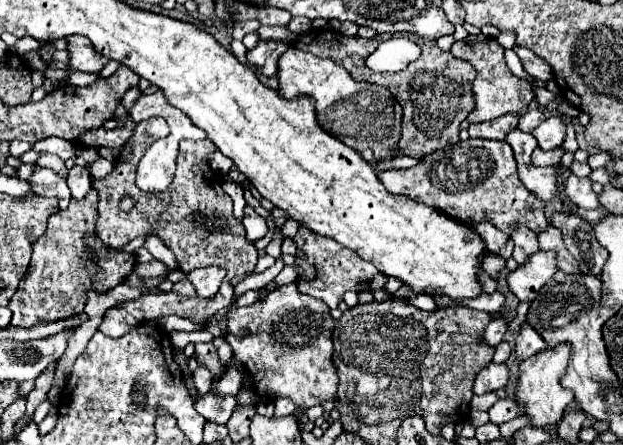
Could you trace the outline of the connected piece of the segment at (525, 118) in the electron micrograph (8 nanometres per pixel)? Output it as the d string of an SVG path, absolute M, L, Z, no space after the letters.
M539 109L527 111L527 113L523 113L521 119L519 119L519 129L525 131L525 133L531 133L541 121L545 121L545 115L543 115Z

